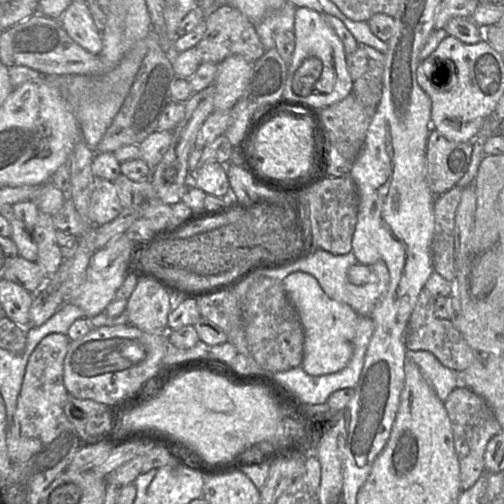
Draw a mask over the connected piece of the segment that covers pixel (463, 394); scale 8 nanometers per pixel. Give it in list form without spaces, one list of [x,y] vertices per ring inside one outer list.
[[[464,385],[454,388],[444,401],[444,405],[451,422],[454,447],[460,465],[461,487],[466,490],[484,474],[486,445],[502,430],[502,427],[487,402]]]

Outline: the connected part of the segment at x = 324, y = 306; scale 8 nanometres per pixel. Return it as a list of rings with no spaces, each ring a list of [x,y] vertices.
[[[290,273],[283,280],[283,287],[303,326],[305,340],[301,367],[304,371],[319,376],[345,368],[353,354],[353,340],[361,316],[347,304],[329,297],[309,273]]]

